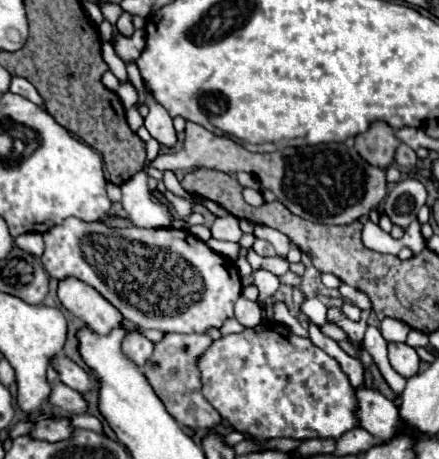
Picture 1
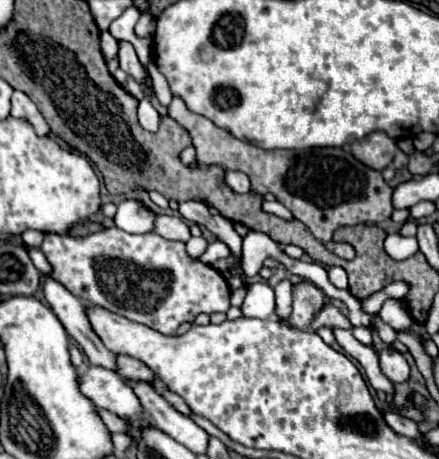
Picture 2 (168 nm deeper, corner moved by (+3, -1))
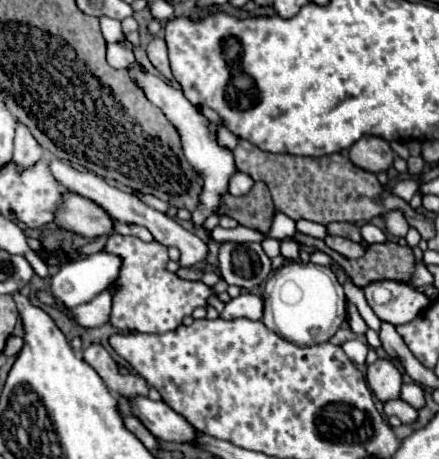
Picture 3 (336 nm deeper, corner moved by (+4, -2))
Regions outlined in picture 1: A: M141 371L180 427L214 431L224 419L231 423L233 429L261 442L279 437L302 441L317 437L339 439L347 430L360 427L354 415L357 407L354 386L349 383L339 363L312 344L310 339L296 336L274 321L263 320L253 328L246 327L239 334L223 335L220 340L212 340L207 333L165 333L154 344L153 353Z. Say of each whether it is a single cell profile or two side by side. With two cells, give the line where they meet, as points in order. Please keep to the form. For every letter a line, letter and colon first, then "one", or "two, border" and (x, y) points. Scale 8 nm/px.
A: two, border (214, 340), (205, 350), (197, 364), (200, 372), (202, 394), (222, 418)

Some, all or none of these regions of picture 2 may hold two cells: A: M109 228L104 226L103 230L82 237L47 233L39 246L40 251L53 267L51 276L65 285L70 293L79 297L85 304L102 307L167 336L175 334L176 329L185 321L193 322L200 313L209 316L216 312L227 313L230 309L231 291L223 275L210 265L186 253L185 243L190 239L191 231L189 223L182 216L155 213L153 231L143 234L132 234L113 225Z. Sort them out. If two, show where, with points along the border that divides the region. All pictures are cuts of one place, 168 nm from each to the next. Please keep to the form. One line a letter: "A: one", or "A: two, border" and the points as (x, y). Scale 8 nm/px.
A: two, border (153, 229), (160, 236), (184, 243)

